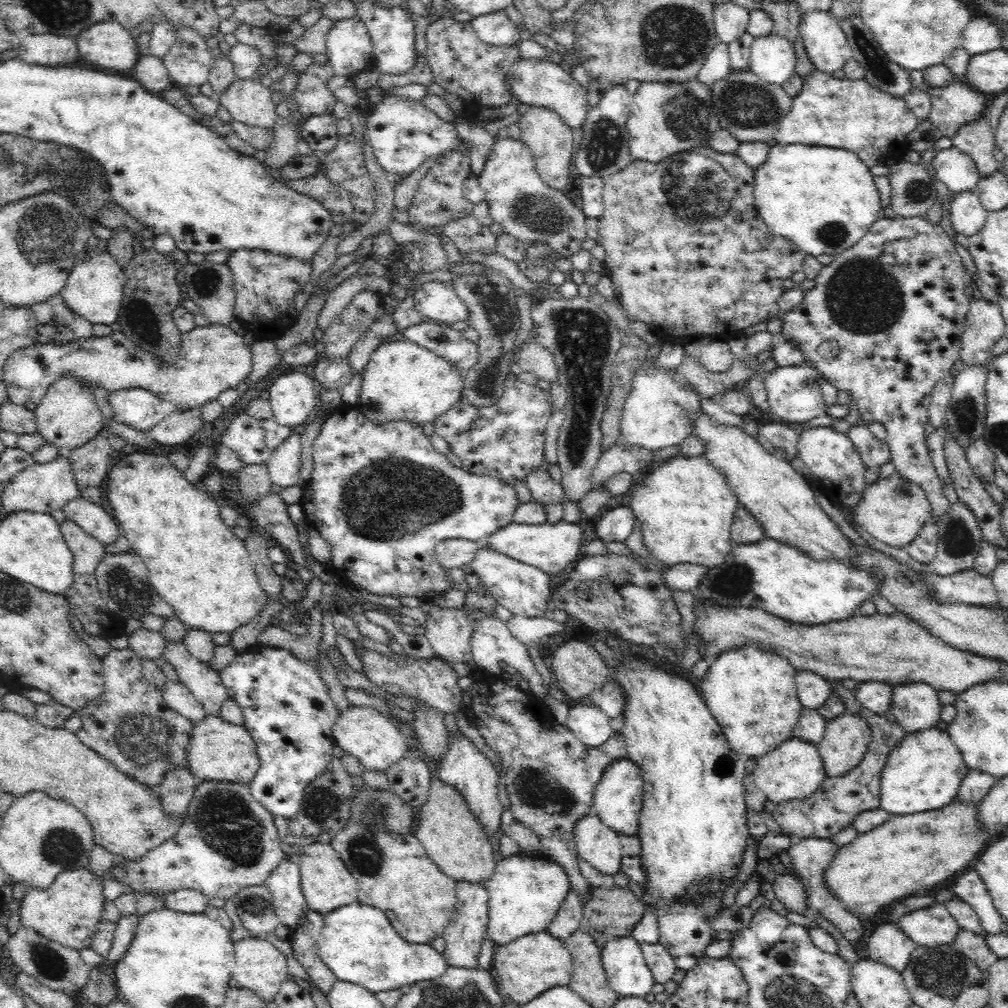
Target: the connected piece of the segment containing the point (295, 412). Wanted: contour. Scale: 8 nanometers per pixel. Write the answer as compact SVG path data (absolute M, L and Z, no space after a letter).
M304 373L280 375L267 391L273 419L280 426L301 429L313 417L318 406L318 386L312 377Z

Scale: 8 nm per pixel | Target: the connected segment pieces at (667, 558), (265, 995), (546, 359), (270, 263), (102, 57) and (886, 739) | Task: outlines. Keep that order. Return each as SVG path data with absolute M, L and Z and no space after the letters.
M702 455L694 458L674 457L657 466L644 482L636 487L630 504L633 515L642 522L642 543L649 554L662 564L690 563L707 568L718 566L731 547L731 527L734 512L740 507L737 497L731 492L727 481Z
M249 937L233 943L236 965L232 972L233 986L255 992L266 1004L275 1000L275 996L288 980L287 958L274 946L270 938Z
M529 338L523 349L517 354L517 358L517 363L523 370L534 374L537 380L545 380L550 384L557 382L559 374L552 355L546 349L542 349L542 346L534 339Z
M240 249L230 252L225 264L234 281L233 318L242 324L245 332L274 341L293 326L300 314L294 305L294 294L310 280L311 262L299 262L262 250Z
M100 22L75 38L80 57L114 72L133 70L140 60L136 38L116 22Z
M826 679L826 681L830 685L830 692L842 699L847 712L868 723L871 740L862 762L856 768L849 770L844 776L838 778L826 777L822 784L811 795L808 795L808 798L777 803L771 814L782 830L792 835L795 840L812 837L834 838L840 830L844 830L846 826L851 826L852 821L861 812L878 808L880 804L880 772L886 764L888 754L896 748L896 745L907 734L904 728L896 722L891 723L885 716L874 714L862 707L854 697L854 690L846 689L842 682L829 679Z

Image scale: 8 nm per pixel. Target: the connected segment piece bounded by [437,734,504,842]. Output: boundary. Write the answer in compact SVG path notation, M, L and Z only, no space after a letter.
M465 735L452 737L451 740L450 750L447 750L441 758L437 775L444 784L454 787L462 794L468 809L474 815L474 819L480 823L480 827L486 833L488 841L492 842L491 838L501 831L500 819L502 812L504 812L504 806L498 798L499 778L495 766Z

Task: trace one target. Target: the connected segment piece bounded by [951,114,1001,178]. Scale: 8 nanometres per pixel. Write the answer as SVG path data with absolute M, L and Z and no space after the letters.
M984 114L981 118L966 123L951 137L954 146L974 159L981 178L990 176L994 170L1001 168L992 154L996 146L993 130Z

